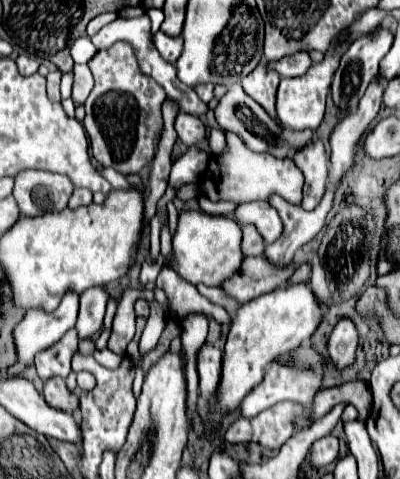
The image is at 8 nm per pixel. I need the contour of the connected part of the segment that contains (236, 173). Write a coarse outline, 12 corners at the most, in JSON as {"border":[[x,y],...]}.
{"border":[[226,131],[200,185],[212,201],[240,205],[276,193],[302,201],[292,159],[254,153]]}

